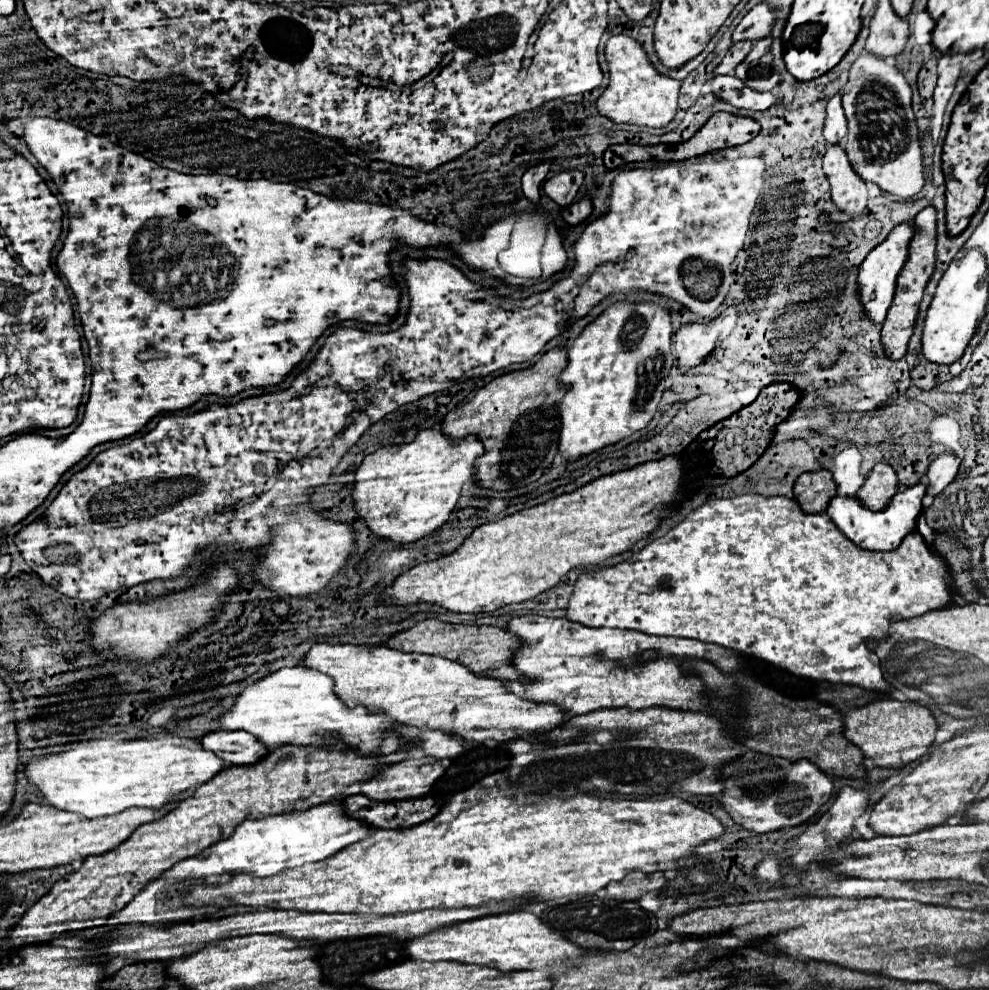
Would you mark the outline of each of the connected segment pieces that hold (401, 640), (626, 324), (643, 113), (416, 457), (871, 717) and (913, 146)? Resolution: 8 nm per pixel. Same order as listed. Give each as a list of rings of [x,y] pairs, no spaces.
[[[424,619],[412,625],[410,629],[388,637],[386,645],[402,653],[428,653],[428,655],[444,657],[468,667],[474,675],[482,675],[482,677],[494,677],[506,681],[512,679],[512,675],[516,675],[516,671],[508,667],[508,647],[512,647],[512,635],[508,635],[508,631],[504,629],[500,631],[500,627],[488,627],[488,625],[476,627],[476,625],[462,625],[462,623],[454,625],[454,623],[442,623],[440,619]]]
[[[654,301],[612,303],[602,315],[584,327],[568,351],[568,367],[560,383],[570,385],[560,401],[560,451],[566,459],[578,459],[648,425],[666,389],[666,377],[674,367],[672,315]]]
[[[614,35],[606,43],[606,61],[610,67],[610,81],[600,95],[596,107],[600,115],[616,123],[634,123],[648,127],[666,127],[678,109],[680,81],[656,71],[642,45],[630,35]]]
[[[422,429],[410,443],[386,445],[364,457],[356,469],[354,507],[374,535],[412,543],[442,527],[460,499],[462,485],[474,475],[474,461],[484,453],[478,437],[452,439],[440,429]]]
[[[890,697],[876,699],[868,705],[854,707],[844,713],[844,737],[858,745],[866,757],[876,757],[882,753],[898,753],[908,747],[928,747],[934,741],[936,721],[928,707],[912,701],[896,701]]]
[[[866,49],[850,67],[850,77],[842,93],[842,107],[848,119],[846,153],[864,181],[876,183],[882,191],[900,199],[912,199],[924,185],[922,151],[918,145],[918,127],[912,113],[912,89],[904,75]]]

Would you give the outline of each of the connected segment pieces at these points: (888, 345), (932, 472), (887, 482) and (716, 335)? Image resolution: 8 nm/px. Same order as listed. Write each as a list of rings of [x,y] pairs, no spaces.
[[[932,205],[924,207],[914,219],[914,227],[916,227],[916,233],[910,241],[908,261],[898,275],[896,295],[894,295],[892,307],[888,309],[888,315],[886,315],[886,321],[882,327],[882,343],[884,343],[884,349],[888,351],[888,357],[892,357],[892,359],[902,359],[906,355],[908,341],[914,331],[918,307],[922,301],[922,293],[924,293],[926,283],[930,281],[934,267],[936,267],[936,209]]]
[[[940,455],[930,467],[928,467],[928,489],[926,495],[936,497],[938,493],[942,493],[942,489],[956,477],[958,473],[958,465],[960,459],[954,455]]]
[[[878,463],[872,473],[868,475],[866,483],[858,489],[856,497],[874,511],[880,511],[888,505],[888,501],[898,491],[898,477],[896,471],[888,463]]]
[[[738,305],[726,307],[716,319],[708,321],[708,323],[684,323],[676,335],[674,335],[674,349],[676,349],[676,357],[678,357],[678,365],[680,367],[694,367],[700,365],[704,361],[704,357],[708,357],[712,353],[712,349],[716,347],[718,341],[722,341],[736,325],[738,321]]]

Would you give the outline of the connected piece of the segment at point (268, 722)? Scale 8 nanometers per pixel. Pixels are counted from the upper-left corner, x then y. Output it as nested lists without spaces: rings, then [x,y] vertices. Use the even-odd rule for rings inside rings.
[[[292,667],[278,669],[258,679],[256,683],[244,687],[236,697],[230,709],[226,709],[218,719],[222,731],[210,731],[200,737],[200,745],[206,751],[214,751],[224,763],[232,765],[250,765],[268,753],[268,747],[280,745],[326,745],[328,739],[340,737],[348,747],[356,747],[362,755],[388,755],[398,749],[400,743],[414,743],[414,747],[422,747],[426,755],[436,759],[456,757],[464,749],[464,741],[460,737],[452,737],[444,731],[432,731],[426,727],[410,727],[396,725],[380,713],[370,713],[364,707],[346,707],[340,699],[334,697],[332,679],[324,673]]]

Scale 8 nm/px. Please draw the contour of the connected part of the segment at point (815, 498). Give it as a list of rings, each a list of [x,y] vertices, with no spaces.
[[[826,469],[802,473],[794,483],[794,497],[806,513],[822,513],[834,495],[836,485],[832,481],[832,473]]]

